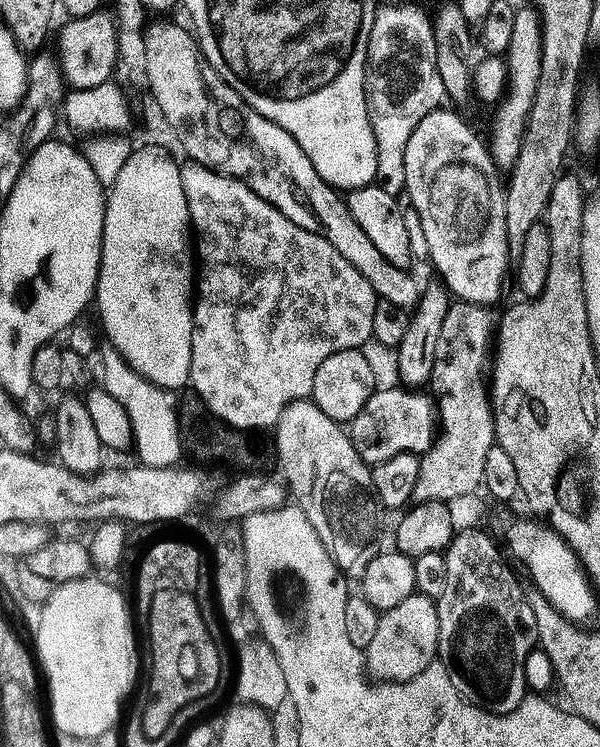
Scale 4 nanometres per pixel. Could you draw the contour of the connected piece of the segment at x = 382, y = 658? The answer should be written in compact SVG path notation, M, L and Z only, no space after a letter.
M417 594L406 598L402 606L381 615L374 642L366 651L366 671L373 681L405 684L418 678L426 666L437 663L440 619L436 606L435 599Z

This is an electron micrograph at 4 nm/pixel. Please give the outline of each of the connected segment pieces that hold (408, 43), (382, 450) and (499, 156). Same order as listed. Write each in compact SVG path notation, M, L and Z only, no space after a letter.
M388 6L381 7L376 14L375 22L372 23L370 40L368 42L368 52L365 56L364 69L364 89L366 90L367 108L370 114L371 129L374 130L375 142L378 146L378 174L376 175L376 184L388 195L399 199L406 191L406 148L409 145L410 138L413 137L414 130L417 129L419 122L428 114L437 111L445 103L447 92L443 85L442 74L438 71L438 48L436 40L436 31L430 16L426 16L416 6Z
M399 386L385 392L377 391L366 402L362 414L354 418L350 425L350 435L354 450L369 466L385 464L390 458L402 454L424 457L438 437L437 409L431 395L423 396L420 390L409 390Z
M531 6L517 7L514 18L514 34L506 53L508 82L506 95L495 109L496 117L492 120L492 140L490 151L492 161L501 170L511 170L518 162L518 154L522 150L524 131L530 118L530 110L534 98L538 94L538 78L542 74L542 34L544 23L540 10Z

